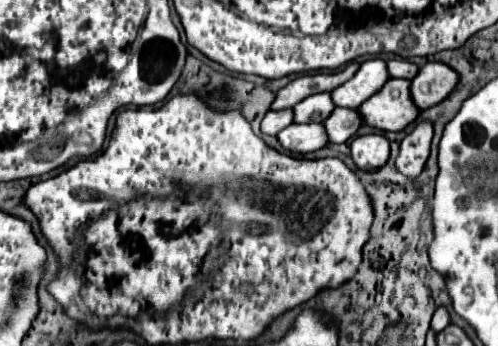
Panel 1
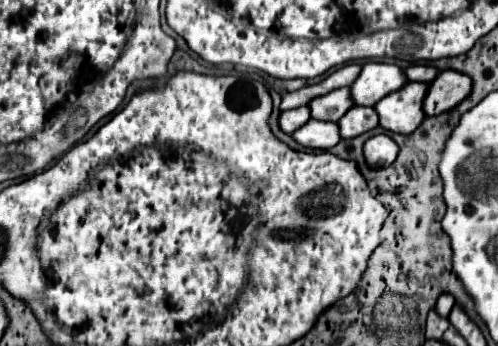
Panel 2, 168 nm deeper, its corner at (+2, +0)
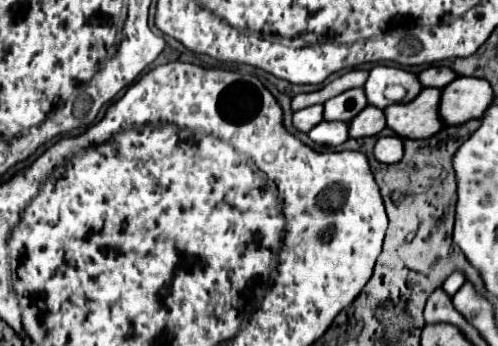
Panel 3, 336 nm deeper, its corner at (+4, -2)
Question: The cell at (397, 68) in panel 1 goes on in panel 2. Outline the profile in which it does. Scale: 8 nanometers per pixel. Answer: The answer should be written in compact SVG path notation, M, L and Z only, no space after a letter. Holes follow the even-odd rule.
M408 66L404 68L404 74L408 80L416 80L416 82L432 82L438 74L438 70L434 66Z

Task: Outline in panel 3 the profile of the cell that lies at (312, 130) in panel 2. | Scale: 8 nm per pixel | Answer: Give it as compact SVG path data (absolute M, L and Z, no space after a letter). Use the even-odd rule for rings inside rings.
M320 122L308 132L308 136L320 146L340 146L348 136L348 122Z

